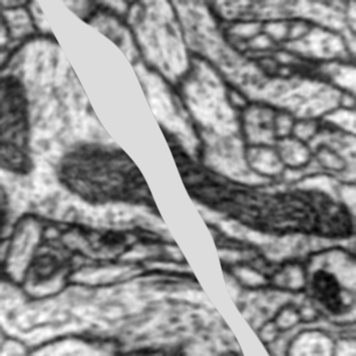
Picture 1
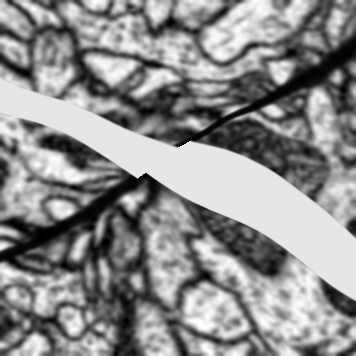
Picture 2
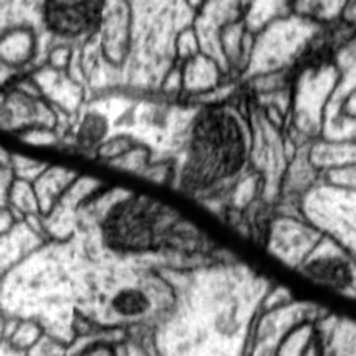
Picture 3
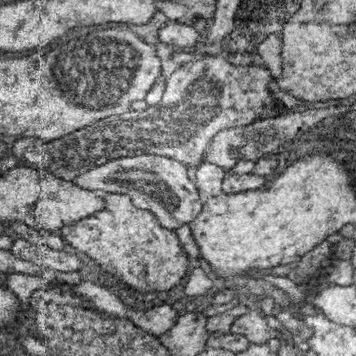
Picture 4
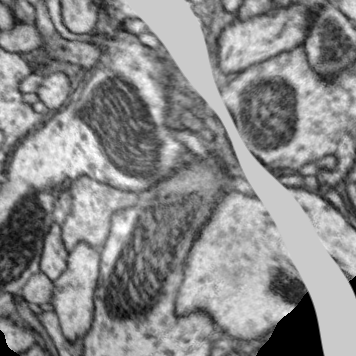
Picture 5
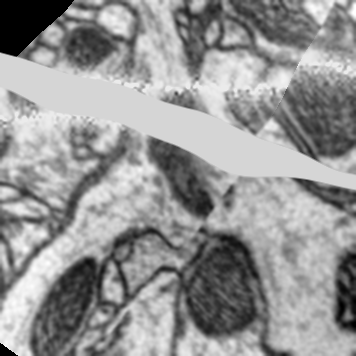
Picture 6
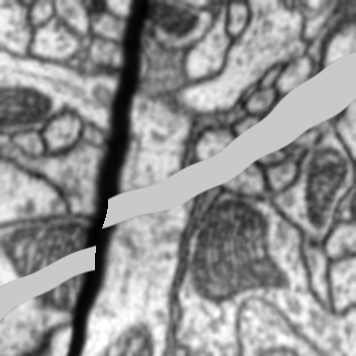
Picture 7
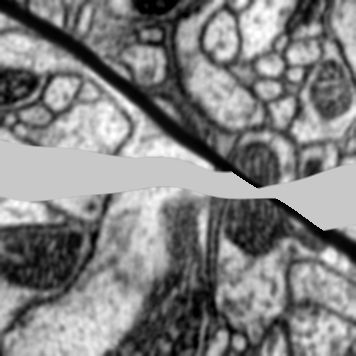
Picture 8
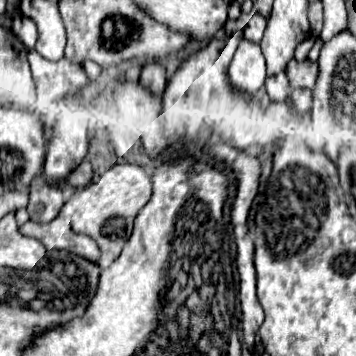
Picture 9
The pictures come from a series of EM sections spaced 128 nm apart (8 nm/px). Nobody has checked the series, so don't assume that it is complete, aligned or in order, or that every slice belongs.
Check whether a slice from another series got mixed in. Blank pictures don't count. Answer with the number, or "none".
4

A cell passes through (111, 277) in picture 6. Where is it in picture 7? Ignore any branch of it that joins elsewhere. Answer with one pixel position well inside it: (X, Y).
(65, 130)

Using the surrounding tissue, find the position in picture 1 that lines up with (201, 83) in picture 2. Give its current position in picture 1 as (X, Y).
(159, 265)

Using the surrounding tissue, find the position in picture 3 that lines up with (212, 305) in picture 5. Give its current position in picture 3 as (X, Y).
(146, 303)

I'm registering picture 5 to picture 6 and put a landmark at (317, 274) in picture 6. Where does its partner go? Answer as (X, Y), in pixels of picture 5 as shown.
(235, 261)

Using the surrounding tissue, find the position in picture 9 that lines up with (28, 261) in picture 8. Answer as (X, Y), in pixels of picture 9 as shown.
(55, 283)

